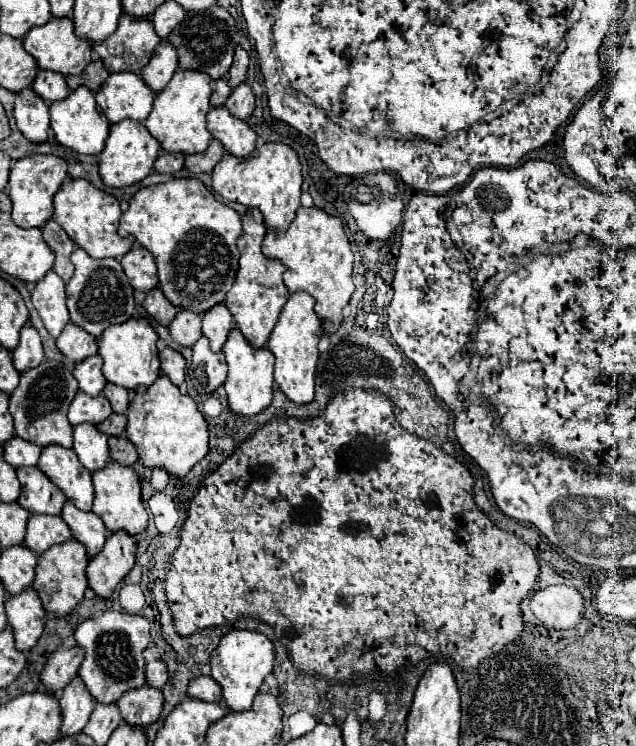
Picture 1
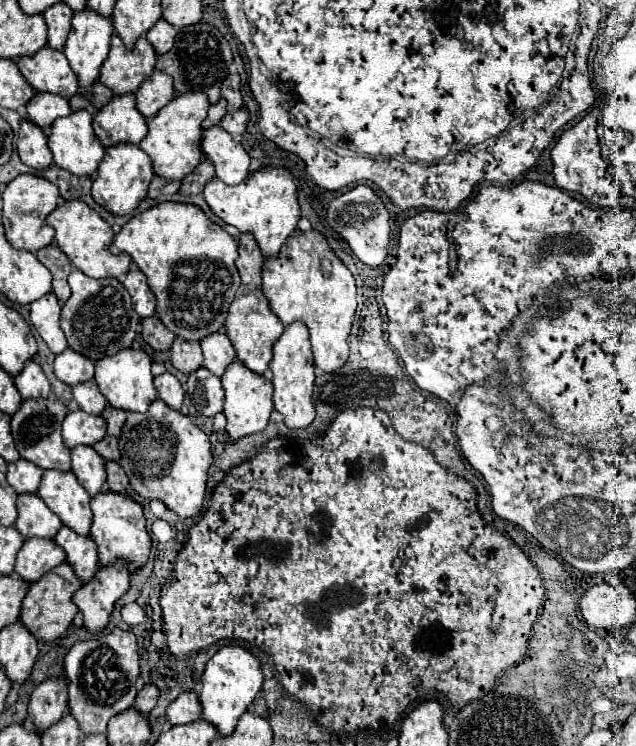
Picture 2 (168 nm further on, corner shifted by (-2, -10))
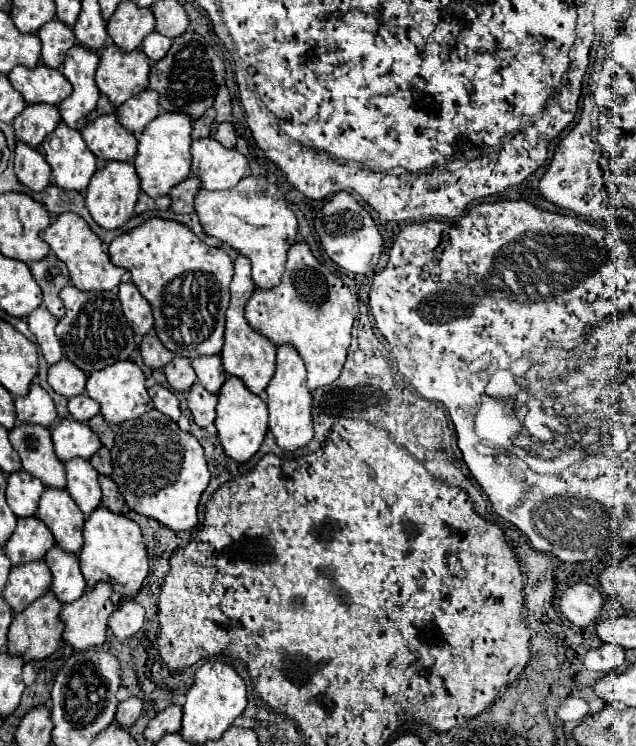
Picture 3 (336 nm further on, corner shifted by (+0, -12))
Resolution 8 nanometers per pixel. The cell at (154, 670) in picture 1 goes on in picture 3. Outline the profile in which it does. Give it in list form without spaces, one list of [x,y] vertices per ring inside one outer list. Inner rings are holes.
[[[132,696],[132,698],[128,698],[128,700],[124,700],[124,702],[118,704],[116,716],[114,716],[114,724],[118,724],[120,728],[128,730],[138,720],[140,712],[142,712],[142,700]]]

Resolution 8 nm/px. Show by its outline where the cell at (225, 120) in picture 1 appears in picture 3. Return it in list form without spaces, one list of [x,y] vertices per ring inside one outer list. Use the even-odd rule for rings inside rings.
[[[214,138],[192,142],[192,176],[200,180],[200,188],[232,188],[242,180],[246,168],[248,162],[236,148],[228,150]]]

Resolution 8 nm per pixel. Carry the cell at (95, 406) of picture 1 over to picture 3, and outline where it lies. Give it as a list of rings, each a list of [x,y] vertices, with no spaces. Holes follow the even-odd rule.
[[[72,418],[58,422],[58,426],[52,430],[52,442],[60,462],[68,462],[72,458],[90,460],[102,446],[96,432]]]

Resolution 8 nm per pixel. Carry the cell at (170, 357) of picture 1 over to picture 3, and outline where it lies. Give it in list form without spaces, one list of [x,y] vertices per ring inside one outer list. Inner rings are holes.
[[[152,386],[150,390],[150,398],[154,402],[154,408],[166,416],[170,416],[174,422],[178,422],[180,418],[180,406],[178,406],[178,398],[174,396],[172,390],[164,388],[164,386]]]

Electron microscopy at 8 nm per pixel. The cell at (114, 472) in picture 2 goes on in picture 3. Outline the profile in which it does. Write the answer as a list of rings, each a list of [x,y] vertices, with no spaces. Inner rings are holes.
[[[100,476],[100,488],[102,488],[102,506],[108,508],[110,512],[120,514],[124,508],[124,500],[122,500],[114,480],[108,476]]]

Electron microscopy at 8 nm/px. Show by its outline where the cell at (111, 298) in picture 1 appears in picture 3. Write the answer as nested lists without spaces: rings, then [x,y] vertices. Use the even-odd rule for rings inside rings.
[[[74,286],[60,290],[60,300],[66,308],[66,316],[58,320],[56,336],[62,342],[64,356],[86,374],[102,370],[118,360],[128,360],[134,344],[134,332],[124,320],[120,300],[114,292],[80,292]]]

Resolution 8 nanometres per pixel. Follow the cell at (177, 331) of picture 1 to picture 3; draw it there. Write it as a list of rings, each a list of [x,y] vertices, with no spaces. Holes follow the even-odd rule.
[[[174,356],[174,360],[164,368],[166,382],[176,392],[186,392],[196,382],[196,374],[190,360],[184,360],[180,356]]]

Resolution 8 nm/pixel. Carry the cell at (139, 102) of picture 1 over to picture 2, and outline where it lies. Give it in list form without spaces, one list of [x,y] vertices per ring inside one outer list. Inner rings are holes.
[[[116,94],[108,104],[104,104],[94,116],[94,132],[104,142],[104,146],[116,146],[120,142],[138,144],[146,132],[146,116],[142,118],[136,108],[134,94]]]

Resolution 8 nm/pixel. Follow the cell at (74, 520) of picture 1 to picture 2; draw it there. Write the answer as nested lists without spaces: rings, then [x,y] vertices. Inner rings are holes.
[[[62,526],[54,542],[66,550],[66,560],[74,566],[78,578],[86,584],[98,570],[98,548],[92,536],[80,536],[68,526]]]

